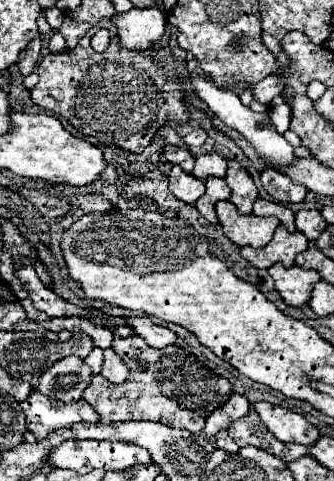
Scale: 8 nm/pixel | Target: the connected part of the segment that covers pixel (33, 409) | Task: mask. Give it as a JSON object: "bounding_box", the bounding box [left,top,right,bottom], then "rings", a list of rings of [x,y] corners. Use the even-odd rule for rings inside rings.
{"bounding_box":[22,389,98,439],"rings":[[[36,389],[22,403],[22,411],[26,415],[26,427],[36,435],[36,439],[46,439],[48,433],[62,427],[72,427],[78,421],[98,421],[96,411],[92,411],[92,407],[84,399],[76,403],[64,403],[46,397]]]}

